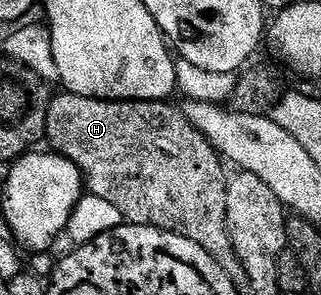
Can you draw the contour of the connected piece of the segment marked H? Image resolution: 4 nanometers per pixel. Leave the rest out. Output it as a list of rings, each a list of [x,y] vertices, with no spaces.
[[[59,93],[54,96],[47,110],[47,133],[46,142],[50,150],[57,155],[64,155],[83,175],[86,190],[90,194],[101,197],[101,201],[109,201],[117,209],[121,209],[124,220],[128,224],[136,227],[156,227],[162,231],[171,231],[175,235],[185,237],[189,241],[197,241],[205,253],[209,253],[225,269],[225,273],[232,277],[243,275],[243,267],[239,263],[237,253],[233,249],[231,240],[231,229],[227,226],[227,180],[228,172],[223,172],[225,168],[224,160],[218,151],[211,146],[211,142],[205,138],[201,132],[191,124],[183,115],[178,106],[170,107],[172,104],[167,101],[137,101],[136,99],[94,99],[93,97],[81,97],[70,93]]]

